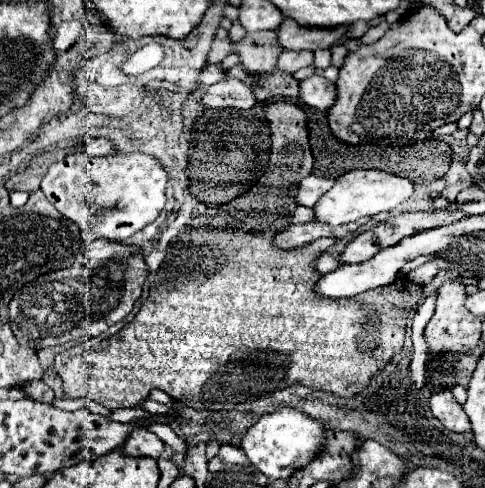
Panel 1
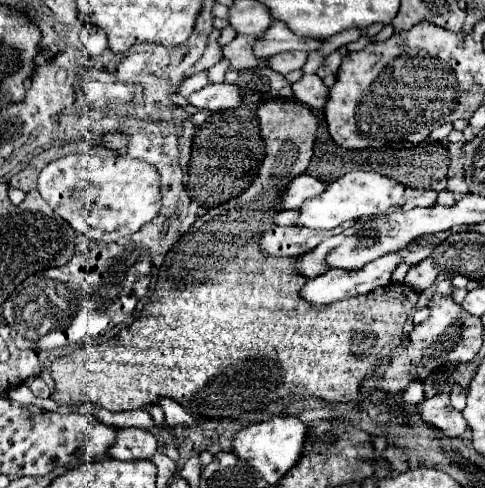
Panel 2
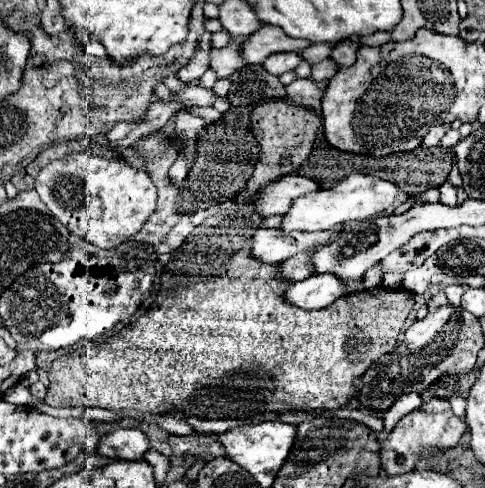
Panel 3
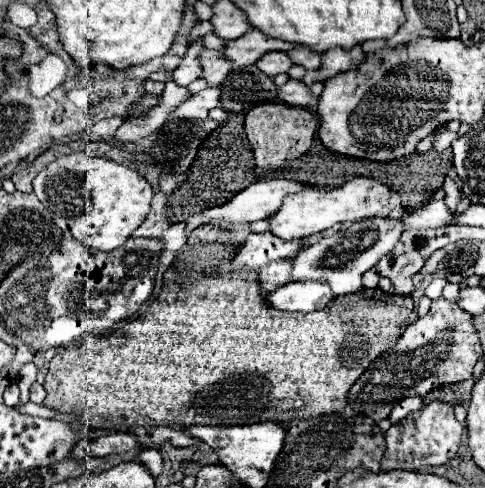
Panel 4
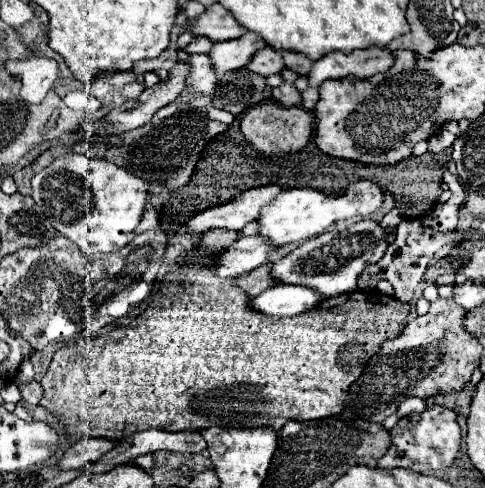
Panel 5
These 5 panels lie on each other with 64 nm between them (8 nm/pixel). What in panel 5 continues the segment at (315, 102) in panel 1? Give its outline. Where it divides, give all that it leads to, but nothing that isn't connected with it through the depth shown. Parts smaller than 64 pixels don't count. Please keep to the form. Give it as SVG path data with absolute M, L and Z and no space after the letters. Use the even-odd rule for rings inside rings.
M280 84L278 88L272 88L272 98L276 102L280 102L282 106L300 106L302 104L302 98L300 98L300 92L292 86L292 84Z

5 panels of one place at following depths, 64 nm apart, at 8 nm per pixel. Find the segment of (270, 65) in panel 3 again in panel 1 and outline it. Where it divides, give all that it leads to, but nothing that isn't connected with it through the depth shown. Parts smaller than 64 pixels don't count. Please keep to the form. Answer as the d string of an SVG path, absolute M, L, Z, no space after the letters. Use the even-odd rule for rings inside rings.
M284 50L280 56L278 56L278 68L282 72L296 72L304 66L310 66L312 64L312 52L308 50L302 50L302 52L294 52L294 50Z

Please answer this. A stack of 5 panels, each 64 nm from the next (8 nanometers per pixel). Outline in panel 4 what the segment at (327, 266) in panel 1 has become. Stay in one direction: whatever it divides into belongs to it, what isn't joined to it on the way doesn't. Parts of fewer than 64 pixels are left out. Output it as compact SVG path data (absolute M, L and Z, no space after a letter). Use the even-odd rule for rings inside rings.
M292 258L286 260L278 260L278 262L270 262L264 268L258 268L258 282L260 288L264 292L272 292L276 290L280 284L290 282L290 272L292 272Z

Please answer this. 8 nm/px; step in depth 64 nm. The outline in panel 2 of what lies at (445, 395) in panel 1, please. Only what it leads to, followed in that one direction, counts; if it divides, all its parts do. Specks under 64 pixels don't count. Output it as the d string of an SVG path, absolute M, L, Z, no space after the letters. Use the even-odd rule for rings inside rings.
M436 394L428 400L424 400L418 406L418 414L428 426L442 430L444 436L448 436L448 438L462 436L468 430L464 416L452 408L448 394Z

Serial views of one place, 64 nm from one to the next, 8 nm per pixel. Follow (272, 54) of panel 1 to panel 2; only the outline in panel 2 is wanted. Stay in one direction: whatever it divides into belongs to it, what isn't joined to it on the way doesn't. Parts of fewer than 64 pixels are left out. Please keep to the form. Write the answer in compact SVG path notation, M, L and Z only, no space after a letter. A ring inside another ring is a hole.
M236 36L230 44L222 48L222 60L228 60L228 70L244 70L254 66L266 66L266 60L258 60L252 54L252 44L256 38L252 36Z

